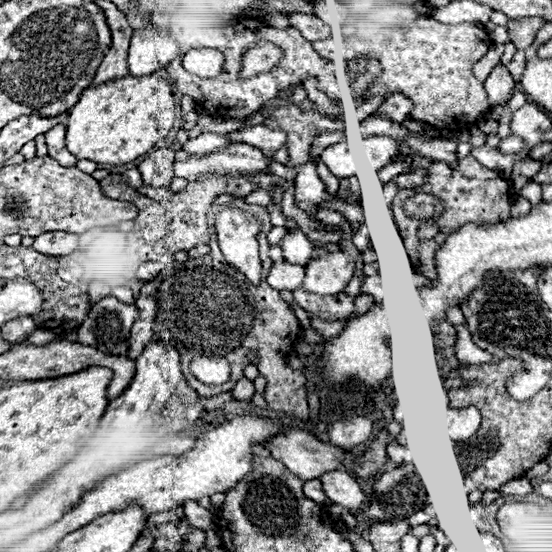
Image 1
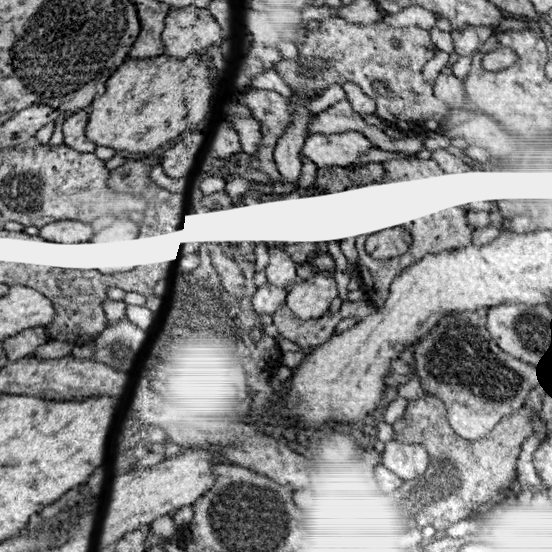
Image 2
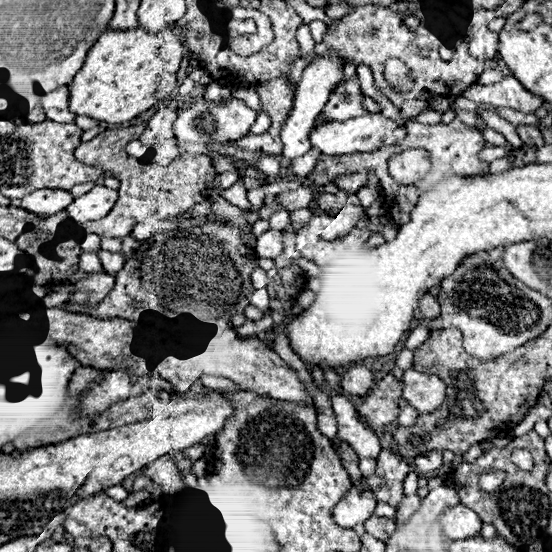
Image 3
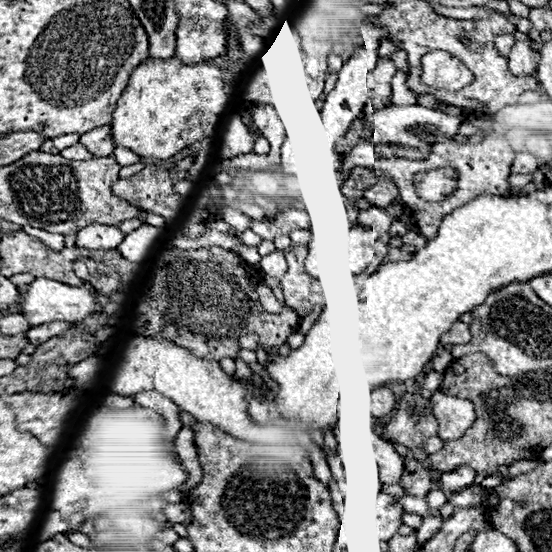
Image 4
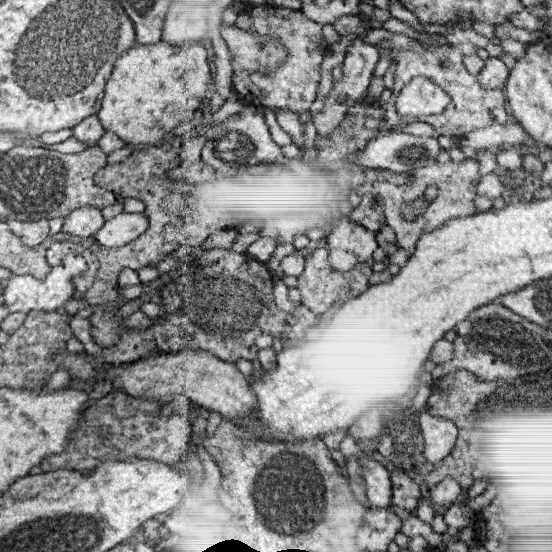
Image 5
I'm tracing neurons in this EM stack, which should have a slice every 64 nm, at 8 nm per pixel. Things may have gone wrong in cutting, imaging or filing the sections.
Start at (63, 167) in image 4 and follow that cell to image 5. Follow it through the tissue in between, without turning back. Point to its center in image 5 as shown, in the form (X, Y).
(26, 183)

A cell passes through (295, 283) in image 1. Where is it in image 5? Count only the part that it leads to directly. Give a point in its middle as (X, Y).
(294, 265)

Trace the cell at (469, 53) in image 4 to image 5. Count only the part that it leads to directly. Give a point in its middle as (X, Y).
(471, 106)

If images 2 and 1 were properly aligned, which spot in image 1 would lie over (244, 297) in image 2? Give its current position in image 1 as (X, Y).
(257, 275)

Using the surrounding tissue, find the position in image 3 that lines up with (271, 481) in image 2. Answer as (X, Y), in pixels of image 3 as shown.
(296, 414)

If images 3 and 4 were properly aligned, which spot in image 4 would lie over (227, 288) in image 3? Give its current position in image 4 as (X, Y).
(239, 309)

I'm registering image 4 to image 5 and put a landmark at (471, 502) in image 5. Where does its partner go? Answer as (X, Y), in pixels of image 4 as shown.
(485, 484)

